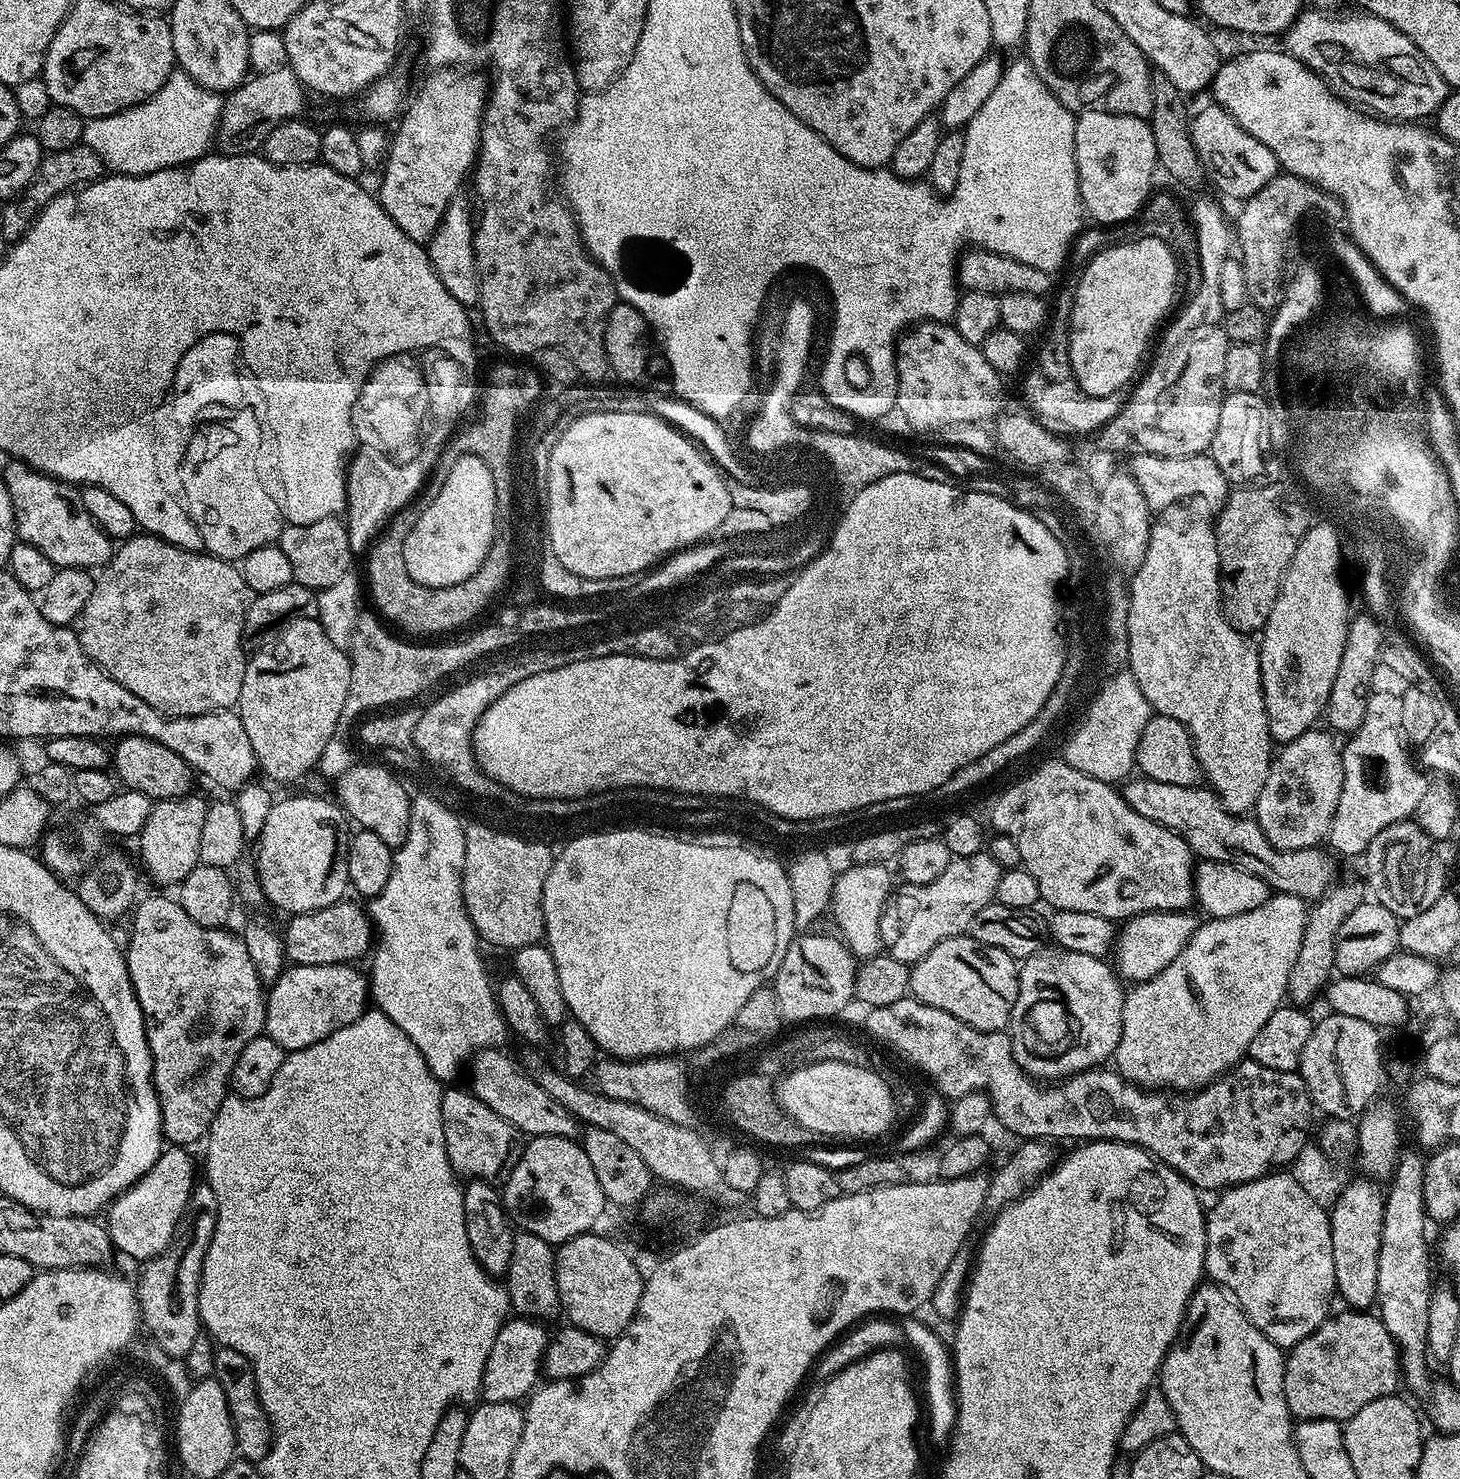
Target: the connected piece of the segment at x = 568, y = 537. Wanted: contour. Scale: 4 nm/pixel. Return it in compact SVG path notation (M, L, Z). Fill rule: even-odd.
M637 410L634 413L600 412L586 413L578 417L572 425L558 438L557 445L549 458L548 474L548 505L547 505L547 535L552 547L552 552L558 562L566 570L572 571L586 579L616 579L619 576L632 576L651 569L652 556L657 556L660 561L667 557L667 552L679 553L705 538L711 537L716 528L726 518L732 503L730 494L724 485L725 477L720 476L721 469L708 459L707 455L683 432L672 427L666 420L651 411Z

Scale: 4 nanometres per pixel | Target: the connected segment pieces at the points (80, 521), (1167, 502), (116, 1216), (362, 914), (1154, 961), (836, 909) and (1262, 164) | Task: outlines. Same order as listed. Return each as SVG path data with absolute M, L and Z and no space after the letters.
M12 462L12 465L2 472L2 478L6 482L6 490L10 490L10 502L16 515L16 534L23 543L38 546L38 550L42 550L42 554L46 554L46 558L50 558L50 562L54 562L57 568L96 570L112 559L113 541L96 525L94 518L86 514L86 506L82 506L79 491L73 485L55 480L45 472L37 472L28 464L19 462Z
M1141 450L1136 454L1130 465L1130 471L1135 476L1149 509L1153 513L1164 512L1171 504L1176 504L1179 500L1192 500L1195 496L1200 500L1205 500L1213 510L1224 507L1224 501L1228 499L1230 491L1230 481L1224 477L1222 470L1218 470L1211 455L1160 457L1158 454Z
M168 1146L161 1151L160 1157L154 1162L154 1166L150 1166L150 1170L146 1170L146 1174L142 1174L142 1178L138 1178L138 1182L134 1182L124 1193L106 1209L106 1227L110 1238L112 1239L112 1247L117 1253L125 1252L132 1260L143 1262L145 1260L153 1260L158 1254L162 1254L171 1246L172 1241L176 1238L176 1230L180 1226L180 1219L184 1217L186 1206L190 1202L190 1194L198 1183L196 1177L196 1168L198 1172L198 1164L192 1161L192 1156L187 1147L184 1146Z
M345 898L326 906L317 912L302 912L291 917L288 929L283 929L285 957L292 964L302 966L326 966L327 964L352 964L359 956L367 957L374 944L374 925L365 909L356 904L351 904L351 899Z
M1191 911L1182 912L1144 912L1141 916L1134 916L1130 920L1123 921L1118 935L1114 941L1114 956L1116 962L1114 968L1125 981L1139 982L1154 978L1186 946L1188 939L1195 934L1198 927L1198 920L1192 917Z
M853 863L851 867L845 872L843 869L837 875L836 885L832 891L830 916L836 919L841 932L839 935L848 945L848 951L857 958L867 958L881 951L880 919L884 916L884 903L887 900L889 903L890 893L893 891L892 880L888 877L889 869L882 864Z
M1209 105L1197 115L1195 113L1190 122L1192 140L1199 151L1201 163L1224 195L1237 200L1248 199L1279 173L1277 159L1262 142L1242 130L1223 107Z

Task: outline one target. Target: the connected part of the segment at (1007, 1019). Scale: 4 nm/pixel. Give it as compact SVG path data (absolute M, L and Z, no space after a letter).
M967 934L946 938L946 942L938 942L926 958L911 965L908 973L908 992L912 999L921 1000L926 1006L938 1006L946 1010L946 1014L954 1014L954 1018L962 1018L966 1026L974 1026L974 1030L983 1032L1003 1032L1011 1025L1012 1011L1019 992L1020 969L1018 961L1006 950L998 946L986 946L986 942L978 942Z

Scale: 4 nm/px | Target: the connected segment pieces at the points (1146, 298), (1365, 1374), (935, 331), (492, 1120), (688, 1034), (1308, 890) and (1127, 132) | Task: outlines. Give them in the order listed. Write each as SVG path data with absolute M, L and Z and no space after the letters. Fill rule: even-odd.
M1147 234L1141 235L1141 240L1132 240L1129 244L1113 243L1111 246L1104 248L1101 252L1096 253L1087 264L1083 265L1080 278L1076 283L1076 297L1073 302L1073 310L1069 318L1068 328L1068 345L1070 346L1070 362L1067 367L1070 369L1073 378L1076 380L1077 386L1086 394L1091 396L1105 396L1106 394L1114 394L1121 390L1127 389L1127 384L1131 382L1132 375L1136 372L1136 367L1140 364L1140 359L1144 356L1144 351L1148 348L1148 339L1152 336L1152 331L1156 327L1161 327L1160 319L1164 315L1169 315L1168 307L1172 304L1172 299L1176 296L1176 272L1178 276L1178 261L1176 253L1172 251L1168 241L1159 240L1157 236Z
M1343 1310L1302 1338L1287 1353L1284 1361L1284 1389L1286 1402L1293 1417L1302 1420L1335 1420L1346 1422L1362 1406L1378 1398L1386 1398L1401 1387L1400 1349L1396 1347L1390 1330L1380 1321L1379 1315L1368 1310Z
M920 322L915 326L909 327L896 341L896 406L895 411L904 415L904 420L916 432L932 432L939 433L945 423L970 422L992 422L997 419L1005 411L1004 405L1004 388L1002 385L1002 377L1000 373L994 370L994 366L990 366L990 362L986 362L986 358L980 353L979 347L970 342L966 342L966 338L962 338L962 334L958 334L958 330L948 322Z
M448 1086L444 1088L444 1097L442 1098L442 1126L444 1127L444 1133L446 1134L446 1154L450 1158L450 1166L453 1172L456 1173L457 1177L463 1178L465 1181L469 1180L487 1180L489 1182L500 1182L503 1181L504 1177L507 1176L508 1171L516 1165L518 1158L520 1157L520 1150L522 1147L522 1136L521 1133L516 1131L516 1127L510 1122L506 1122L502 1118L498 1118L498 1114L494 1114L494 1110L490 1110L490 1106L486 1106L486 1102L479 1100L473 1092L465 1090L464 1092L460 1088L452 1088L456 1086Z
M620 828L590 831L569 839L561 852L555 853L552 869L544 887L544 935L546 947L552 951L558 966L558 982L562 982L562 998L566 998L571 1019L586 1026L586 1034L594 1038L601 1053L617 1060L639 1060L641 1057L685 1054L691 1048L700 1050L720 1032L733 1027L738 1010L754 990L765 987L775 977L786 950L797 931L794 922L794 898L790 895L787 867L780 860L755 860L742 848L698 846L691 839L663 836L644 828Z
M1140 774L1123 785L1122 795L1135 812L1142 814L1142 818L1150 818L1150 822L1177 832L1200 860L1216 860L1219 864L1245 868L1250 874L1265 880L1269 889L1277 893L1285 892L1305 902L1317 902L1337 883L1337 857L1331 851L1320 846L1302 850L1276 848L1255 819L1226 811L1219 796L1207 786L1174 786L1170 782L1154 782Z
M1083 109L1074 126L1074 158L1080 200L1097 225L1124 224L1141 215L1154 192L1152 175L1158 172L1154 134L1145 117Z

